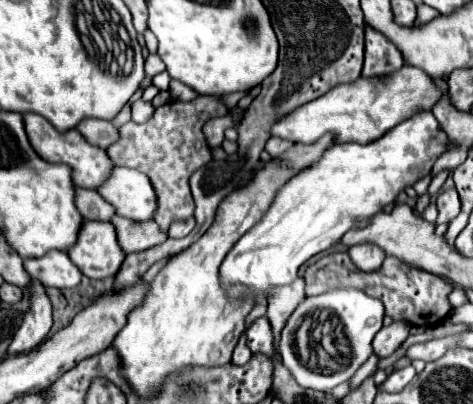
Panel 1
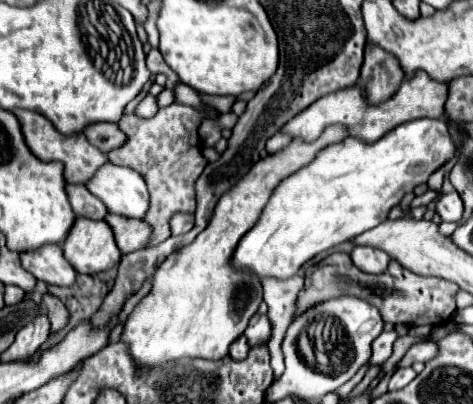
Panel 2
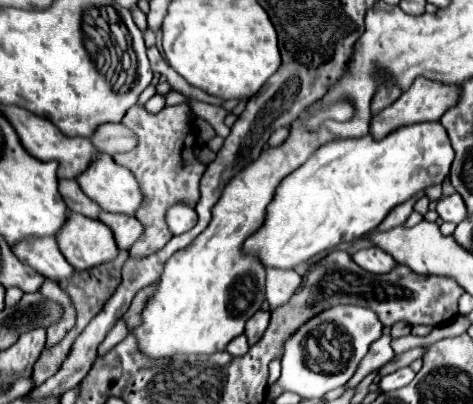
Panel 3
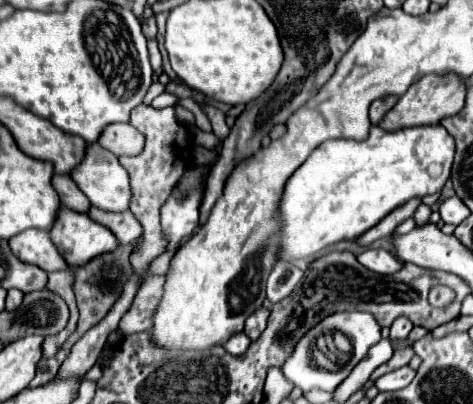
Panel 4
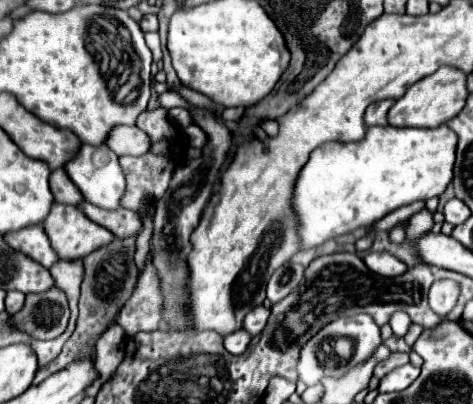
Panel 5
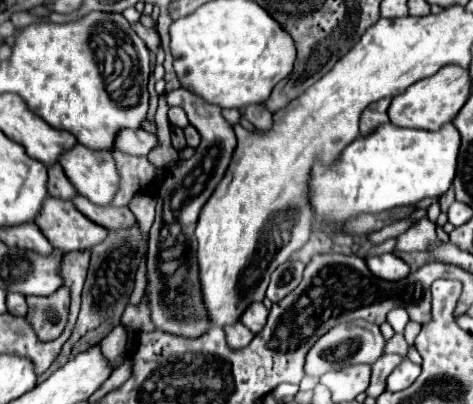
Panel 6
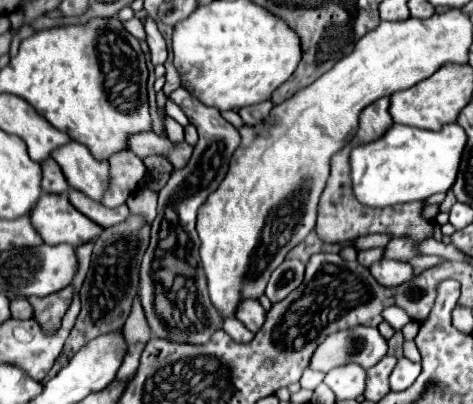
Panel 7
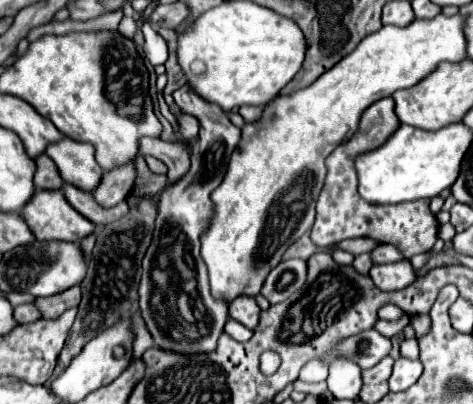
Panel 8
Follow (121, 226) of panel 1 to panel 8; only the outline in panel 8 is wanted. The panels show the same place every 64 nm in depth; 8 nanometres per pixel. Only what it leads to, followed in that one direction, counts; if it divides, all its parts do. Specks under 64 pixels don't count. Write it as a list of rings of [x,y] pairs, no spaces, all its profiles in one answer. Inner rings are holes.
[[[64,184],[64,196],[66,200],[70,202],[70,206],[74,210],[78,210],[82,216],[86,216],[90,222],[94,222],[96,226],[106,226],[106,224],[112,224],[114,220],[120,220],[124,214],[128,214],[128,204],[126,202],[120,202],[118,206],[114,208],[102,208],[94,198],[92,194],[86,194],[86,192],[80,192],[78,188],[72,188],[70,184]]]

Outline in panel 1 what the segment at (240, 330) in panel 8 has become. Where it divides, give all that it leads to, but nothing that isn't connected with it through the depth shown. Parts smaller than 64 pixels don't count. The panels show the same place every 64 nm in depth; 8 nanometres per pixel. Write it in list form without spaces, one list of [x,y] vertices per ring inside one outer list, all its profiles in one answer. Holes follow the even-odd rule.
[[[242,336],[242,338],[240,338],[240,342],[238,342],[238,344],[236,344],[236,348],[234,348],[232,364],[236,364],[236,366],[244,366],[244,364],[248,364],[248,362],[250,362],[250,358],[252,358],[252,352],[250,352],[250,348],[246,346],[246,338]]]

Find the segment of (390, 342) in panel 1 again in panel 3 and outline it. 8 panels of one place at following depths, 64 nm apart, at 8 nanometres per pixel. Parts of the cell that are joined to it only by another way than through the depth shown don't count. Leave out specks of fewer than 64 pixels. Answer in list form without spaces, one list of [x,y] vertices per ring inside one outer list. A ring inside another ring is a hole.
[[[382,334],[372,346],[370,346],[370,352],[368,356],[360,362],[360,368],[356,370],[356,378],[352,378],[346,388],[352,388],[352,386],[358,386],[370,372],[382,368],[386,362],[390,362],[394,358],[394,350],[390,346],[392,342],[392,336],[390,334]]]

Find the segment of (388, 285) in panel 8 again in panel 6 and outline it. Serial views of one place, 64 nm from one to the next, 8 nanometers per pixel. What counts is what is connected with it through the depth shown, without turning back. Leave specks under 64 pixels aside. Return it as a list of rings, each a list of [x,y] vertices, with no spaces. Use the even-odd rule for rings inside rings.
[[[382,254],[382,256],[370,256],[366,260],[370,272],[374,276],[380,276],[384,280],[400,280],[408,276],[410,268],[404,260],[400,260],[396,254]]]

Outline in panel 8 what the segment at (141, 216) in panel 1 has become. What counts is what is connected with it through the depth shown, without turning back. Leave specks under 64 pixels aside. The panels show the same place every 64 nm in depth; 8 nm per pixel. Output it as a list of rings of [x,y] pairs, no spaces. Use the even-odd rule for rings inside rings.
[[[64,138],[60,144],[48,146],[46,154],[56,162],[66,184],[72,184],[84,192],[94,192],[98,188],[104,170],[92,156],[92,144]]]

